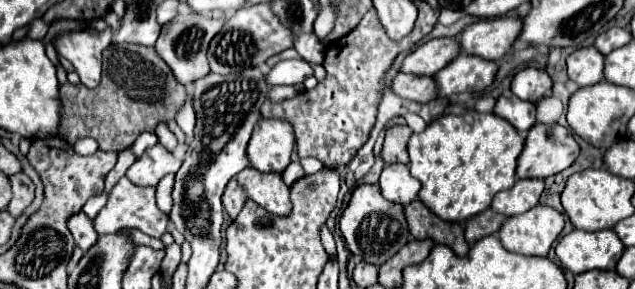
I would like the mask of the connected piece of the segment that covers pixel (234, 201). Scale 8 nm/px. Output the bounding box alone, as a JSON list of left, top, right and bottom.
[222,179,248,219]

